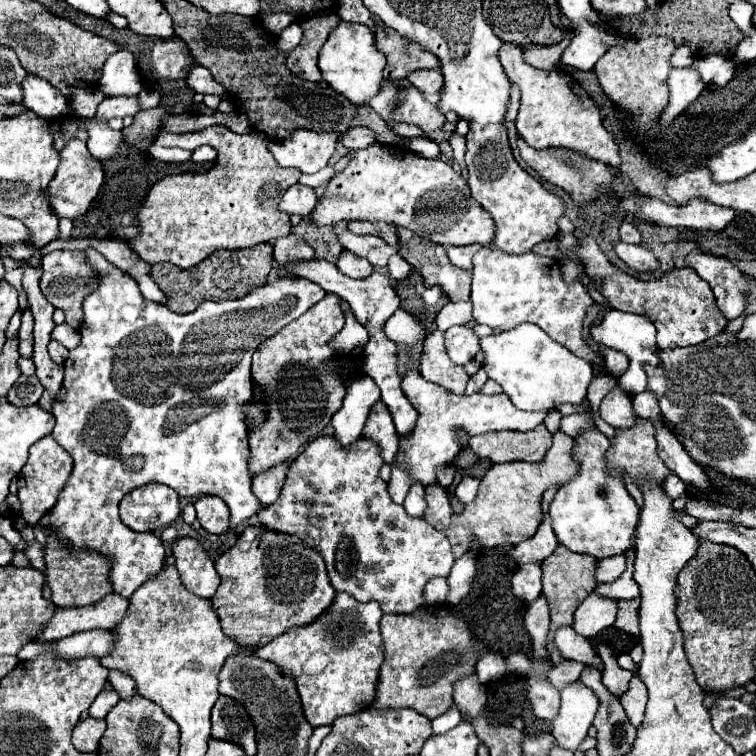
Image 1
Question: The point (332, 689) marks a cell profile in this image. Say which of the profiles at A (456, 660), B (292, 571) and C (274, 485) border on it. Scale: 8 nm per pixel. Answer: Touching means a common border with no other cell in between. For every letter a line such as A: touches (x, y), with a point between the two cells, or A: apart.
A: touches (380, 663)
B: touches (298, 625)
C: apart

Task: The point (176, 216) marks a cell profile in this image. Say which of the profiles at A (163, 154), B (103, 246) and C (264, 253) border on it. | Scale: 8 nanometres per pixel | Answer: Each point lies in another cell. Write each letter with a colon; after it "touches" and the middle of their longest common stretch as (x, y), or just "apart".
A: touches (172, 146)
B: touches (138, 254)
C: touches (209, 254)

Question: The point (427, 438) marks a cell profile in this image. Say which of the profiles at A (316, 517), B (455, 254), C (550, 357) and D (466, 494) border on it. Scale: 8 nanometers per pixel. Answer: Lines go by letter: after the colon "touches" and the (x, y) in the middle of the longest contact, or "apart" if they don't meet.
A: touches (391, 497)
B: apart
C: touches (520, 407)
D: apart

